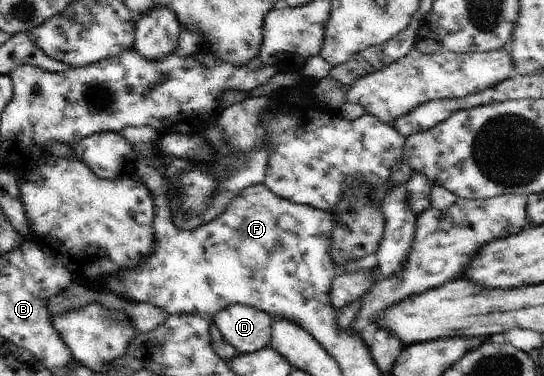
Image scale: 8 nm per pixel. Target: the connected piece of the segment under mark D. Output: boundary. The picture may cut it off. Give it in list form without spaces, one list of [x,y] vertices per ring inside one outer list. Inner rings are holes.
[[[232,304],[211,317],[224,341],[236,349],[238,354],[256,353],[272,341],[274,318],[255,307]]]

